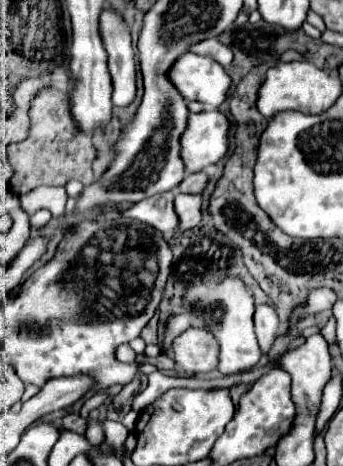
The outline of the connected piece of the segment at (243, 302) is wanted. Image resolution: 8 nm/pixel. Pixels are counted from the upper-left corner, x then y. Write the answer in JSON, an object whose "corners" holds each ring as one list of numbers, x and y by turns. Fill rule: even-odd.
{"corners":[[223,279,217,285,191,285,187,289,187,295,183,299,185,313,173,315,167,321,167,333,165,333,165,351,171,349,171,341,181,335,189,327,205,327,209,329,219,345,221,345,221,361,219,361,219,371,223,375,233,375,251,369,253,365,259,363,261,359,261,349,257,345,255,333,253,333,253,313,255,313,255,303,251,293,245,289,241,279]]}

